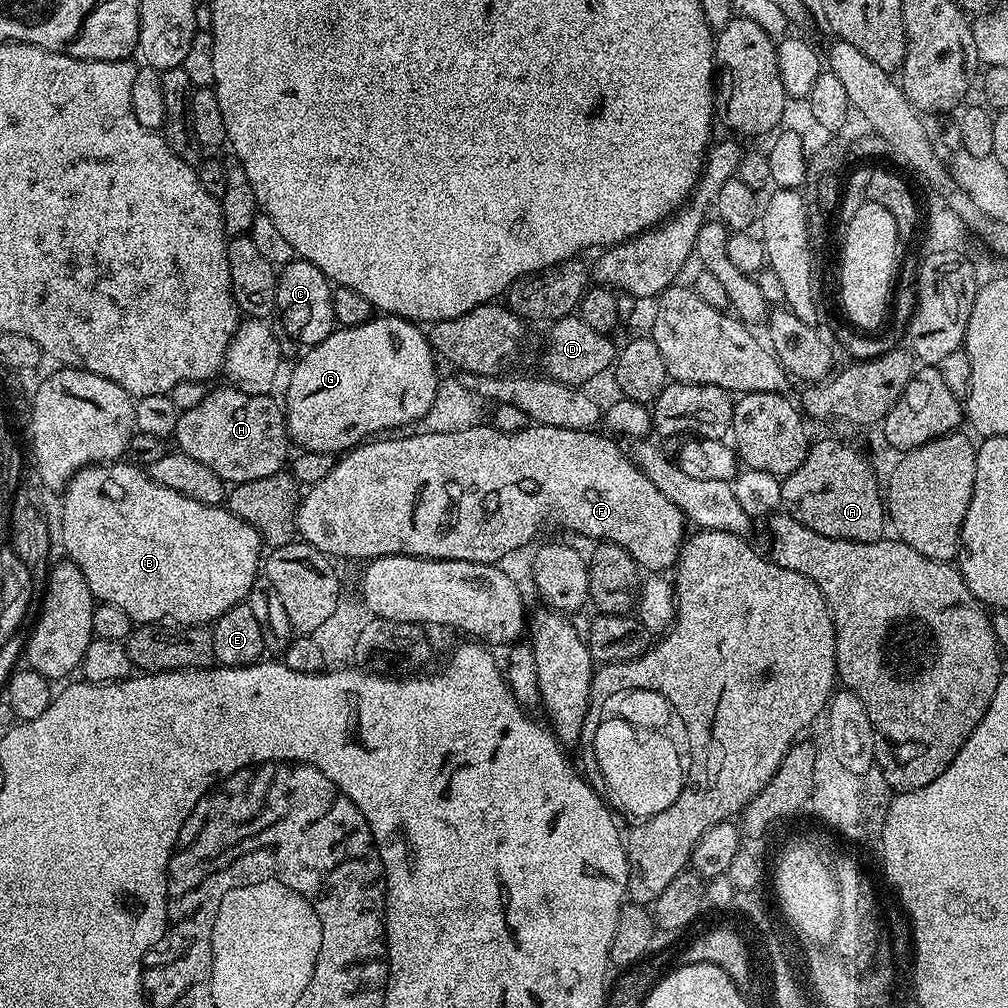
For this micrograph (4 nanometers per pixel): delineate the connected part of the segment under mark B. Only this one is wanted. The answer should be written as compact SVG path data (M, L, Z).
M109 462L107 464L89 464L87 468L78 470L72 475L63 489L64 505L60 508L60 540L64 543L67 559L73 560L82 570L82 578L86 578L86 586L90 586L93 597L101 604L118 606L136 624L159 624L171 622L174 624L211 625L220 615L226 614L236 604L247 601L248 591L252 583L262 572L262 541L260 536L242 518L238 518L227 507L214 504L194 502L194 498L186 498L158 482L149 478L143 467L131 462Z

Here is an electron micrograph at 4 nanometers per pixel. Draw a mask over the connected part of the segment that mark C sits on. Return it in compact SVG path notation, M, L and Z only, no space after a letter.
M294 258L279 269L276 278L276 312L286 333L304 346L322 342L337 327L332 305L333 285L314 266L305 260Z

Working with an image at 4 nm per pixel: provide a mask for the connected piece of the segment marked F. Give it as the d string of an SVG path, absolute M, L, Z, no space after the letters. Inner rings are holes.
M533 423L531 426L522 429L520 432L514 432L511 430L500 432L498 429L491 426L481 426L478 428L471 428L470 430L458 430L457 432L429 432L427 430L420 430L420 433L418 433L417 436L396 434L391 438L372 438L365 443L357 444L355 448L343 453L343 455L333 463L331 470L326 474L326 478L322 478L322 482L311 485L311 487L303 493L300 501L300 508L296 512L296 530L302 537L303 543L313 544L318 551L324 553L324 555L329 558L337 558L336 556L341 556L344 560L360 560L359 562L367 562L378 556L417 556L418 558L426 558L427 560L461 560L462 562L478 562L479 564L499 565L501 563L500 559L502 559L503 556L508 556L511 552L516 552L519 548L526 547L527 544L539 534L540 528L546 527L547 524L557 524L560 528L569 528L572 532L581 532L584 536L593 536L593 541L607 542L622 546L622 550L629 552L630 555L636 559L636 563L641 569L648 568L644 570L647 570L652 574L663 573L665 570L671 569L680 558L680 545L683 544L686 539L686 531L684 532L684 526L686 527L685 516L678 506L668 501L666 495L662 494L662 491L658 490L658 487L654 486L653 482L650 482L650 478L648 478L646 474L644 474L634 463L634 461L632 461L629 453L625 451L623 447L620 449L619 446L612 441L615 439L613 439L611 435L603 434L604 436L599 436L598 433L599 431L596 430L579 432L578 430L566 430L565 428L550 426L549 424Z

